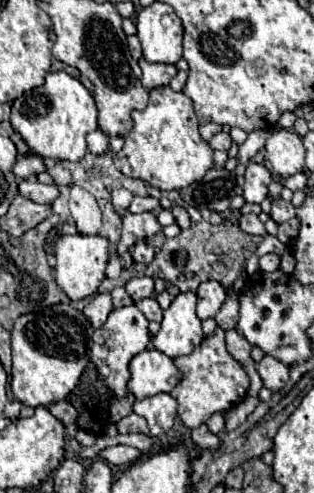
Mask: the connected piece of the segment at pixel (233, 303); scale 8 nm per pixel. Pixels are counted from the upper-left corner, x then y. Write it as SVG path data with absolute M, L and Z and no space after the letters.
M228 289L226 303L224 303L224 307L220 309L220 313L214 319L216 319L218 327L222 327L224 331L236 327L236 323L238 323L238 297L236 297L236 293L232 289Z

